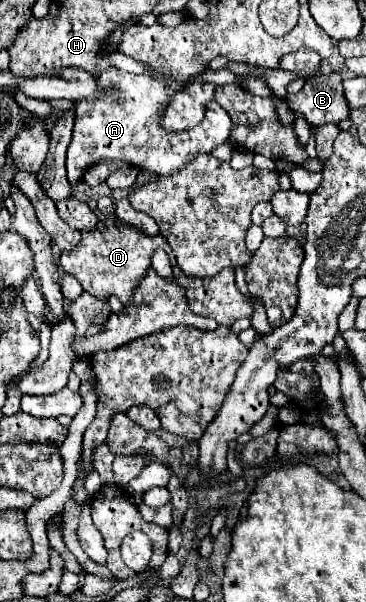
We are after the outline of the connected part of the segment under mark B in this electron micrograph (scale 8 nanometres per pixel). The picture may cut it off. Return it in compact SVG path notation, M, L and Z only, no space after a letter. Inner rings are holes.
M335 72L309 78L299 94L287 96L287 104L293 112L303 112L311 126L341 122L349 116L341 76Z

